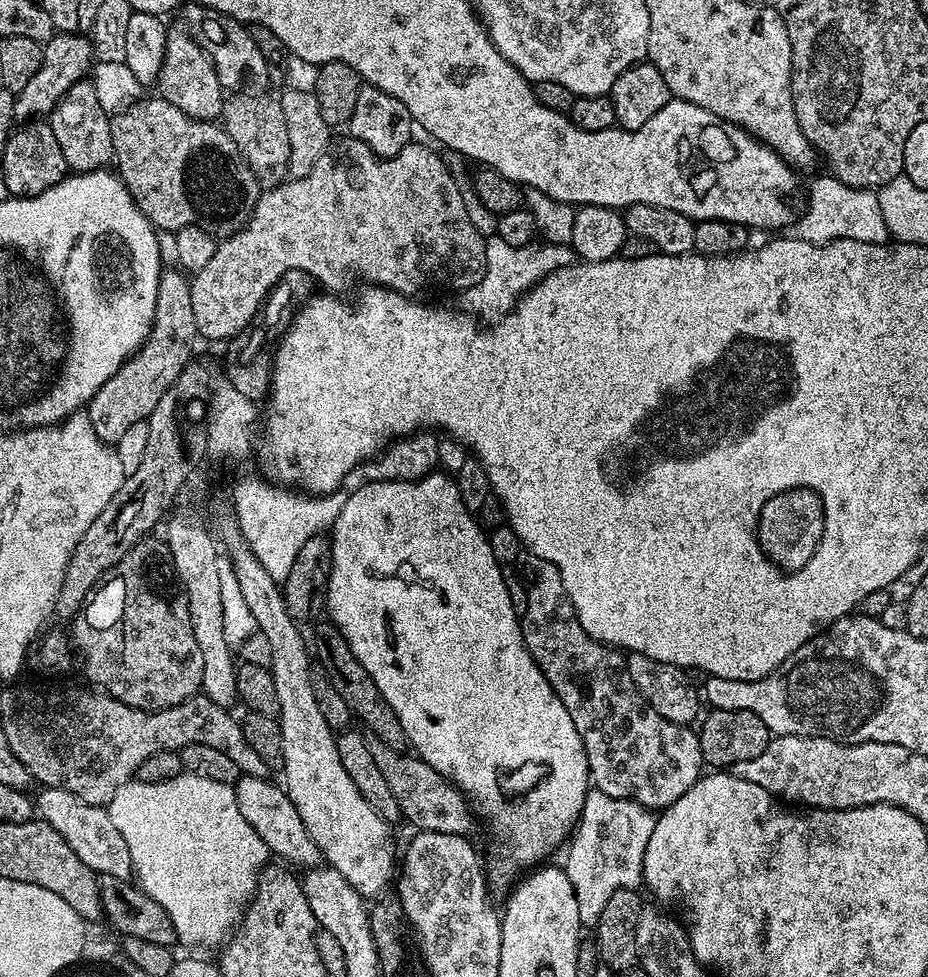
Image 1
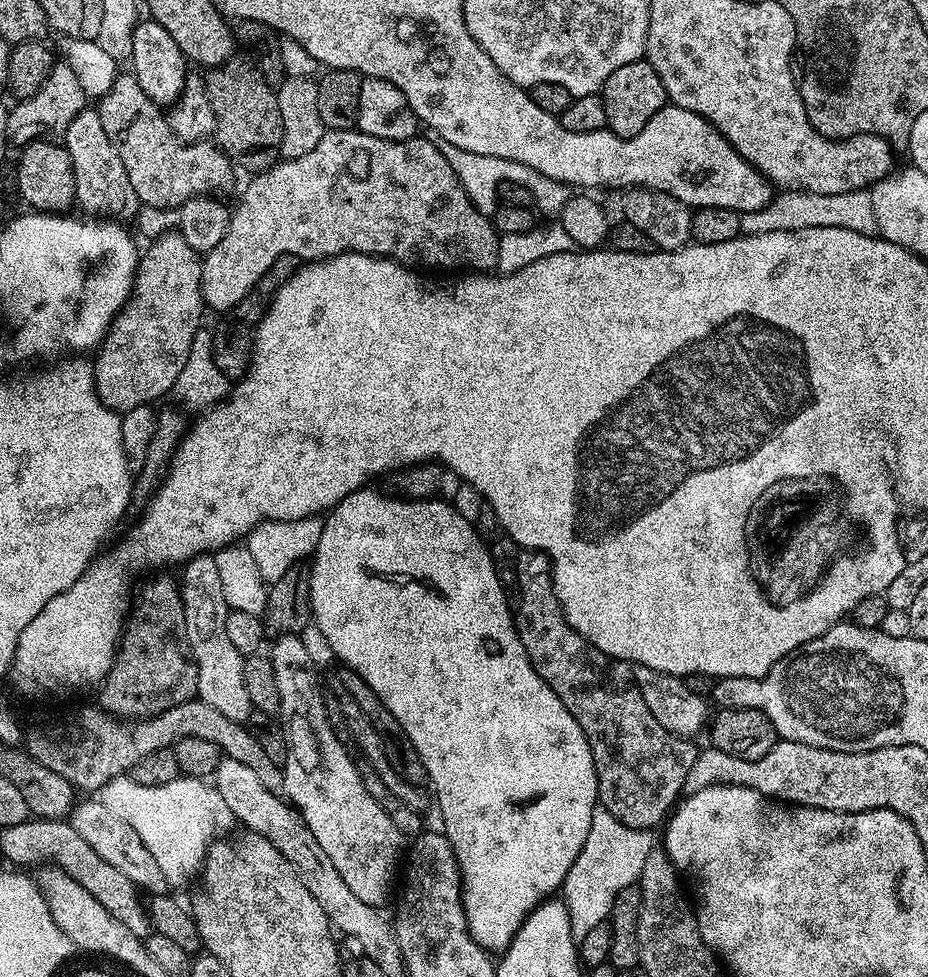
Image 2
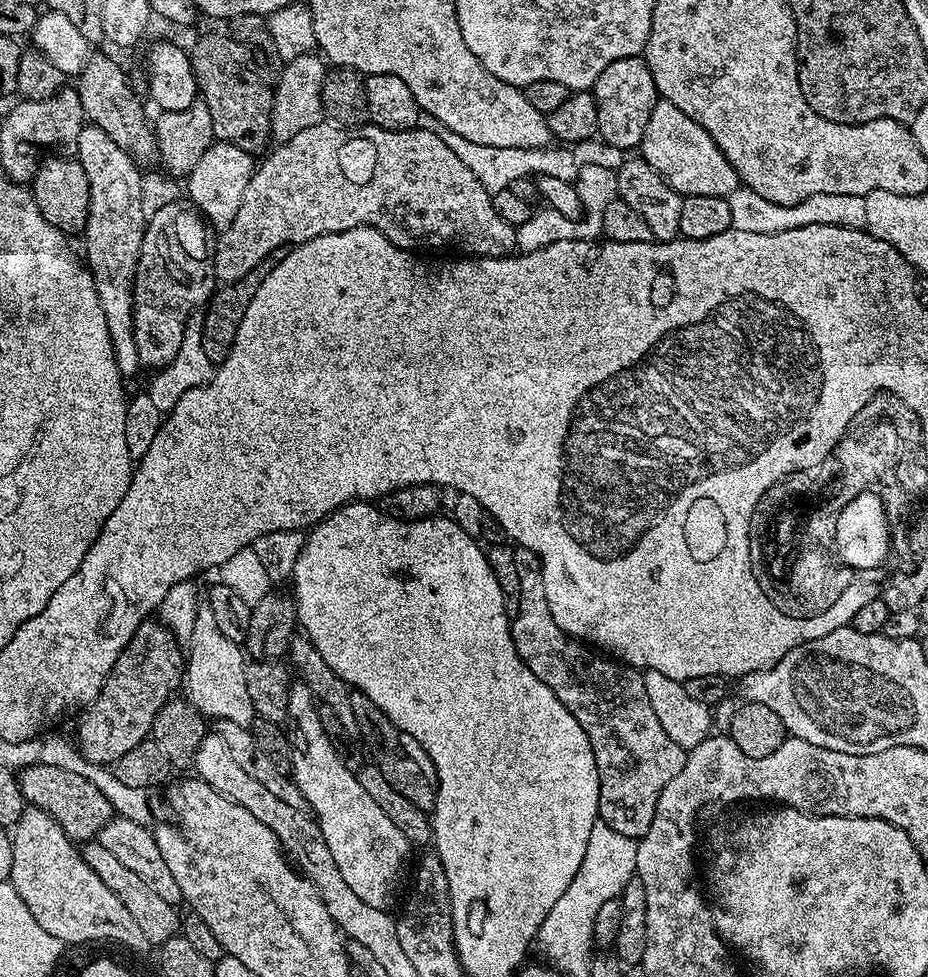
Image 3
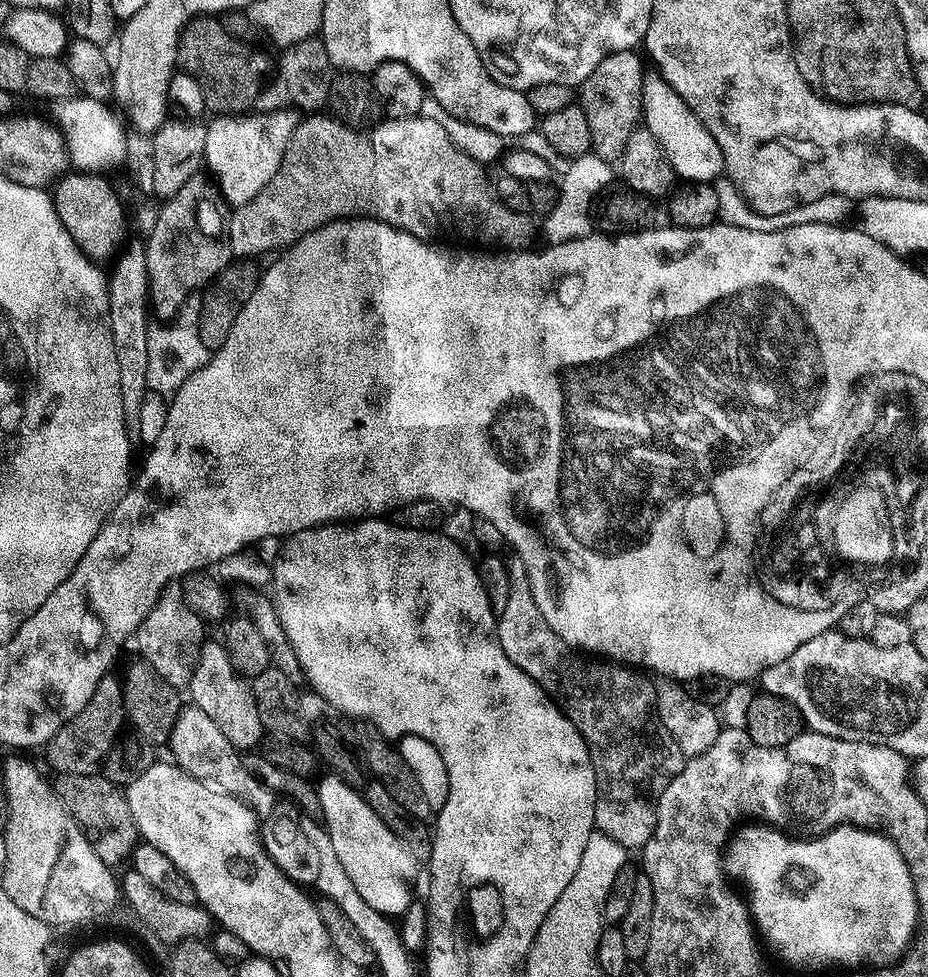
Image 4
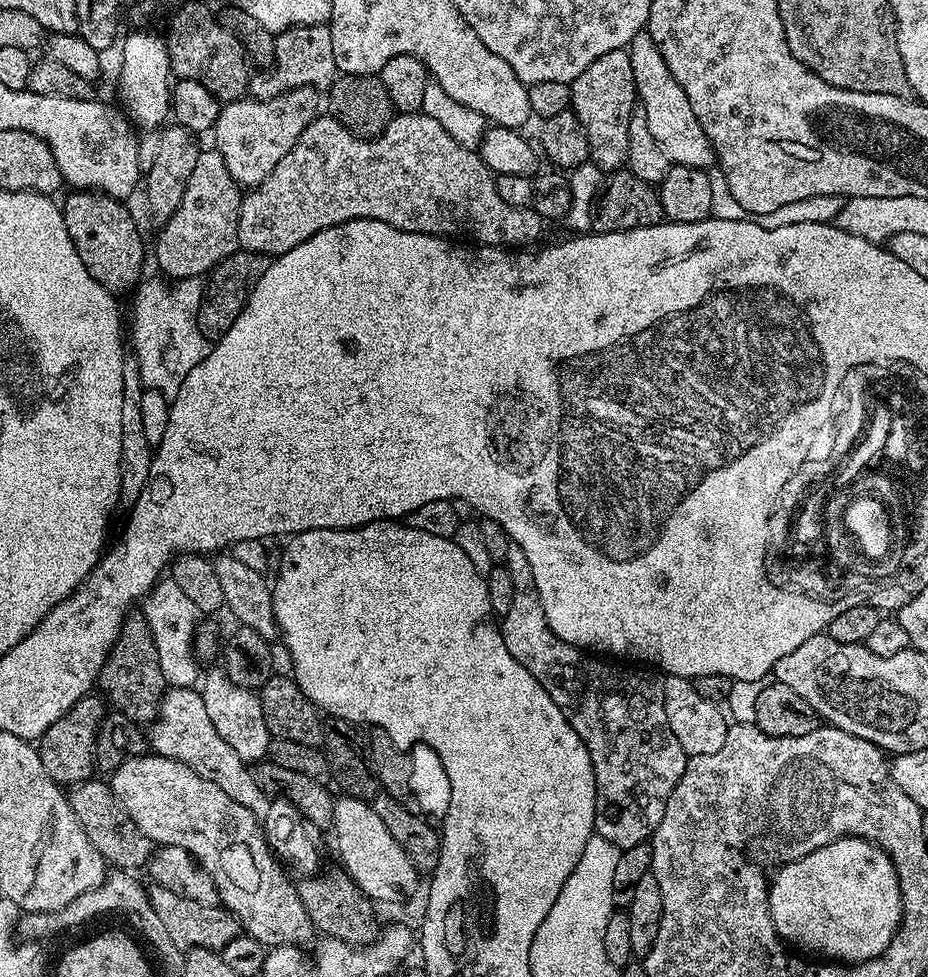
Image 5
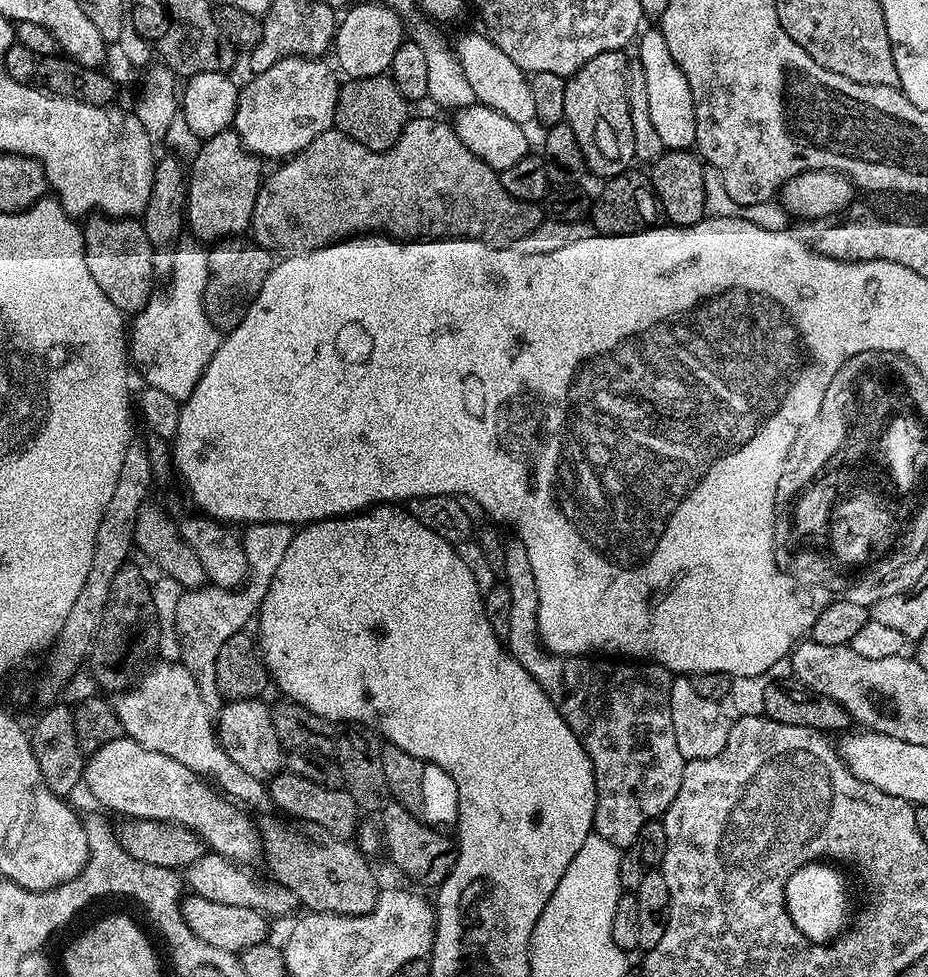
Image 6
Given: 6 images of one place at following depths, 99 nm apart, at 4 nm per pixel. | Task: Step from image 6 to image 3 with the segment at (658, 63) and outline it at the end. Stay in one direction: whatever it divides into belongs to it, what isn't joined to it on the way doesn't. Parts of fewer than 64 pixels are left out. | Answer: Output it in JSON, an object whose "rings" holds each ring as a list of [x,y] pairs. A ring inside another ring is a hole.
{"rings":[[[657,99],[638,152],[645,162],[658,170],[658,174],[662,174],[664,181],[683,197],[694,194],[728,197],[735,188],[741,187],[734,166],[726,162],[714,138],[710,138],[710,134],[702,130],[702,126],[694,122],[694,118],[686,118],[686,114],[682,114],[682,110],[678,110],[678,106],[674,106],[669,100]]]}

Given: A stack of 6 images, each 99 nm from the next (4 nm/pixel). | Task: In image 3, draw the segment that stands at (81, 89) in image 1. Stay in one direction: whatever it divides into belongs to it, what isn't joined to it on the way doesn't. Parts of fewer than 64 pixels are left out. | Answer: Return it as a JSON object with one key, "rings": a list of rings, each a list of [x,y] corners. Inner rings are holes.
{"rings":[[[85,125],[79,134],[76,151],[76,158],[86,171],[91,192],[87,226],[82,233],[86,248],[84,258],[98,290],[119,372],[123,379],[130,380],[142,368],[134,339],[133,286],[136,284],[142,238],[147,228],[147,218],[142,209],[144,174],[137,161],[96,125]]]}

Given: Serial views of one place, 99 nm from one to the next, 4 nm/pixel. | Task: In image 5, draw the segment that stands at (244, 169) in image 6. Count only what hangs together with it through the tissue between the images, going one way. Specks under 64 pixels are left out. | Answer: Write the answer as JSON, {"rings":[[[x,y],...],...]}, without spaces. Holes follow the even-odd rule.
{"rings":[[[215,150],[201,151],[198,163],[194,165],[194,170],[190,174],[190,182],[186,182],[186,194],[182,194],[178,210],[159,229],[160,237],[156,240],[156,264],[165,272],[161,273],[173,281],[185,280],[191,276],[203,277],[211,273],[212,269],[222,263],[227,256],[233,256],[240,248],[238,218],[241,199],[241,185],[237,184],[230,174],[222,154]]]}

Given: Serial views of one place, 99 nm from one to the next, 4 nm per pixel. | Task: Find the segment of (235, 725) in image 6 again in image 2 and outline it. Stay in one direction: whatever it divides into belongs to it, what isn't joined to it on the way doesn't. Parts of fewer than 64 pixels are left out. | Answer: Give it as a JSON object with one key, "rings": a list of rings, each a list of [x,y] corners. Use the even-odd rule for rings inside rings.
{"rings":[[[201,554],[183,565],[184,577],[179,577],[182,610],[186,614],[186,638],[198,666],[198,686],[196,696],[226,714],[234,722],[244,724],[254,711],[250,694],[246,694],[244,681],[245,657],[230,642],[226,634],[227,616],[230,613],[226,598],[222,594],[222,578],[218,575],[218,562],[215,555]]]}

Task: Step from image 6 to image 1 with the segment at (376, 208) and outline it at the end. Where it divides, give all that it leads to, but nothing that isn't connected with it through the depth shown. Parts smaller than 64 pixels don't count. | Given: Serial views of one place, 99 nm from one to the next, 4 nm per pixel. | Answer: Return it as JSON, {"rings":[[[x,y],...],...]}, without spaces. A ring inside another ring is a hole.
{"rings":[[[345,138],[345,140],[338,141],[337,144],[335,141],[328,151],[321,154],[318,162],[314,162],[310,174],[297,180],[288,178],[276,188],[261,191],[252,216],[248,219],[248,224],[244,229],[241,232],[236,232],[233,236],[223,237],[216,245],[214,258],[210,258],[210,262],[206,262],[206,266],[202,266],[202,270],[191,277],[190,302],[194,305],[194,322],[197,333],[203,339],[205,336],[208,340],[221,340],[221,342],[227,342],[233,336],[237,336],[239,332],[244,331],[255,321],[252,320],[255,316],[257,319],[258,313],[263,309],[264,299],[272,291],[272,287],[282,278],[282,274],[286,274],[286,270],[306,270],[306,274],[310,274],[317,285],[325,284],[328,287],[325,289],[328,290],[336,290],[332,288],[340,287],[348,288],[355,280],[368,280],[364,282],[372,286],[389,288],[413,298],[419,297],[421,295],[419,292],[424,292],[427,288],[464,288],[463,290],[470,290],[478,282],[482,282],[486,270],[486,246],[484,245],[486,238],[470,222],[461,185],[456,185],[459,184],[457,177],[453,176],[446,167],[439,151],[431,152],[426,145],[416,143],[409,142],[397,156],[385,158],[376,156],[374,150],[370,150],[370,146],[366,146],[366,142],[361,140]]]}

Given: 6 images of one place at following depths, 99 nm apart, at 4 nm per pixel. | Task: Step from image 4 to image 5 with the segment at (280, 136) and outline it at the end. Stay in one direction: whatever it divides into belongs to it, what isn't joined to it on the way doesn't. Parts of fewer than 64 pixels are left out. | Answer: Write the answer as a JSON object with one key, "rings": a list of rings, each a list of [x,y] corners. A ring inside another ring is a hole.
{"rings":[[[289,88],[281,96],[269,100],[241,98],[229,100],[221,107],[214,129],[214,148],[222,154],[237,184],[260,184],[270,174],[270,170],[274,170],[274,166],[278,166],[278,162],[290,154],[302,130],[306,130],[306,126],[310,126],[310,122],[318,115],[316,96],[317,93],[311,88]]]}

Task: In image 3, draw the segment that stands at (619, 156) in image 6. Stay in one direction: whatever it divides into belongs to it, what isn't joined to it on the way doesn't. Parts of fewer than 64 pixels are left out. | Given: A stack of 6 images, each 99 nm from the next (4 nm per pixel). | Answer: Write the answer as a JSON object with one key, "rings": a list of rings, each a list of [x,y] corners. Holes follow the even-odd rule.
{"rings":[[[643,55],[618,58],[618,62],[610,62],[610,66],[598,74],[594,95],[598,106],[599,139],[604,139],[612,148],[639,149],[658,99],[654,78]]]}

